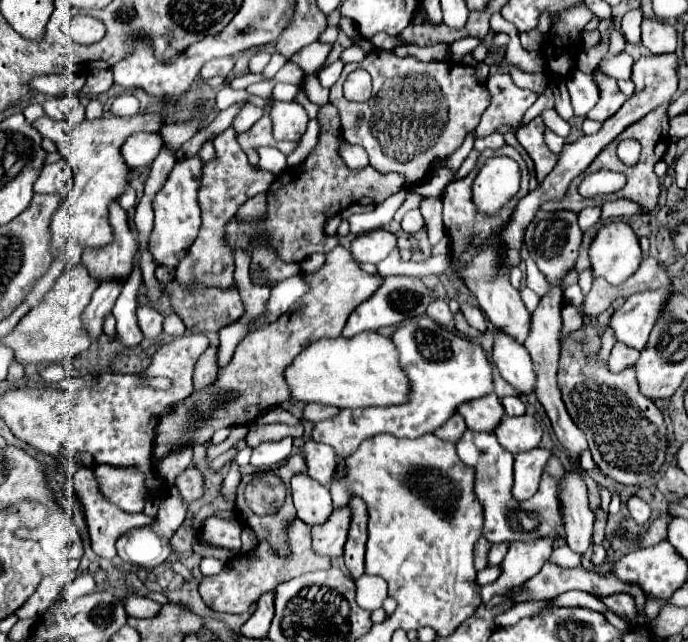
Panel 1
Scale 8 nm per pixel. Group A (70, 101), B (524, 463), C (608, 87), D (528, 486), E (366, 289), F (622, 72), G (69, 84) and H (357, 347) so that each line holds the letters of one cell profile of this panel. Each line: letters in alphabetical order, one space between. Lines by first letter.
A
B D
C
E
F
G
H

